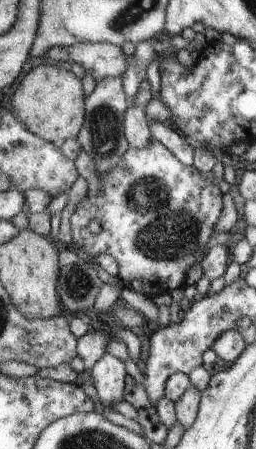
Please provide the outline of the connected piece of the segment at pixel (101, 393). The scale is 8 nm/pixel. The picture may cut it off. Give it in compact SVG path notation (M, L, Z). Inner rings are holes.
M104 353L104 357L91 370L92 383L103 409L115 411L113 404L124 401L125 377L128 375L126 363L112 354Z

